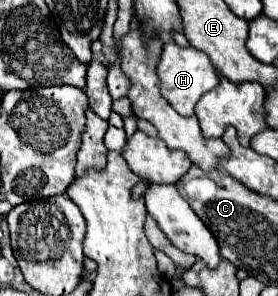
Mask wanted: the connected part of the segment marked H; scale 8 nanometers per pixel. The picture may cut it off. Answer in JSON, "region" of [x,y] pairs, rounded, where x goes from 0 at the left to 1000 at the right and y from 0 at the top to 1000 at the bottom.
{"region":[[[601,142],[586,176],[579,176],[579,203],[565,223],[565,250],[579,257],[579,311],[601,331],[601,345],[651,385],[651,392],[694,392],[701,385],[701,351],[709,338],[766,304],[773,291],[788,291],[788,250],[773,243],[759,196],[709,169],[709,162],[651,162],[629,142]]]}

